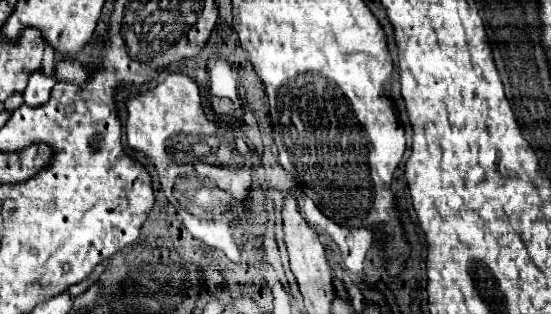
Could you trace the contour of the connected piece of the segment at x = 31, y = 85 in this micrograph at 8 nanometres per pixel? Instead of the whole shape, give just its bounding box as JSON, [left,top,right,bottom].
[23,71,57,107]

